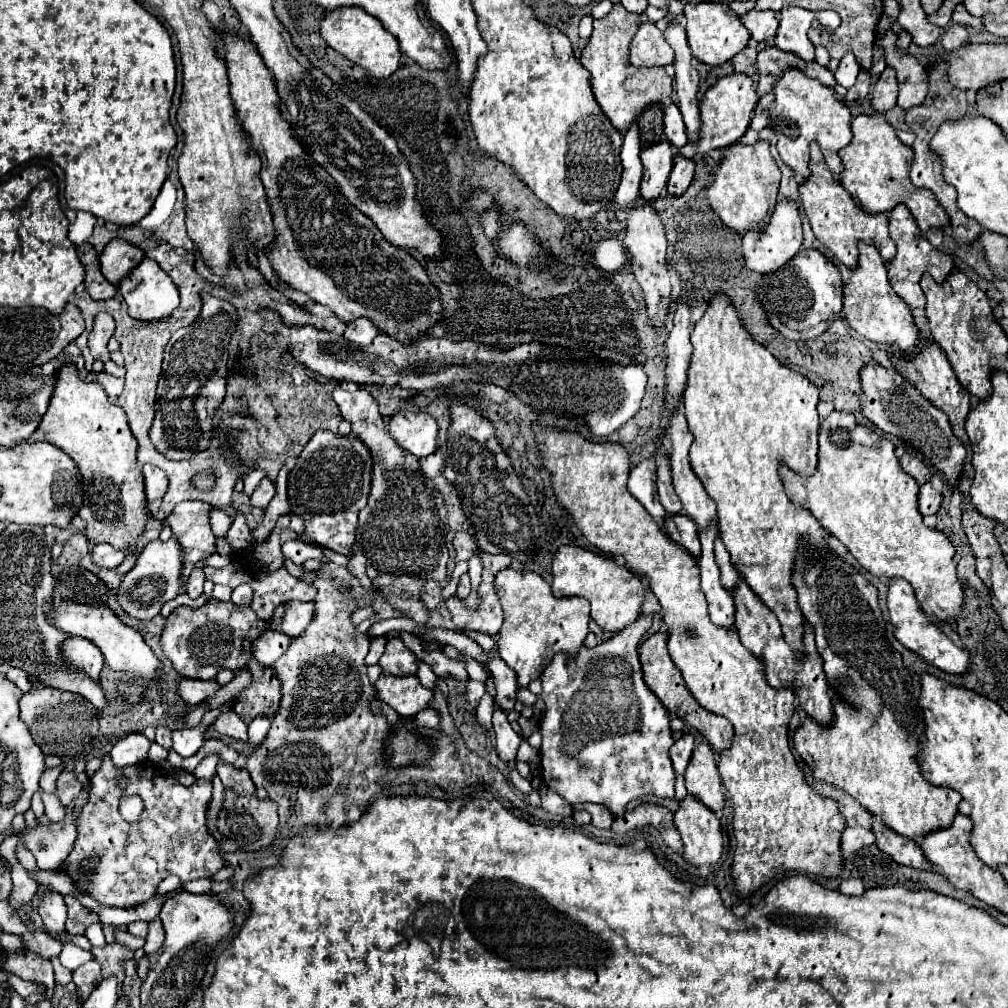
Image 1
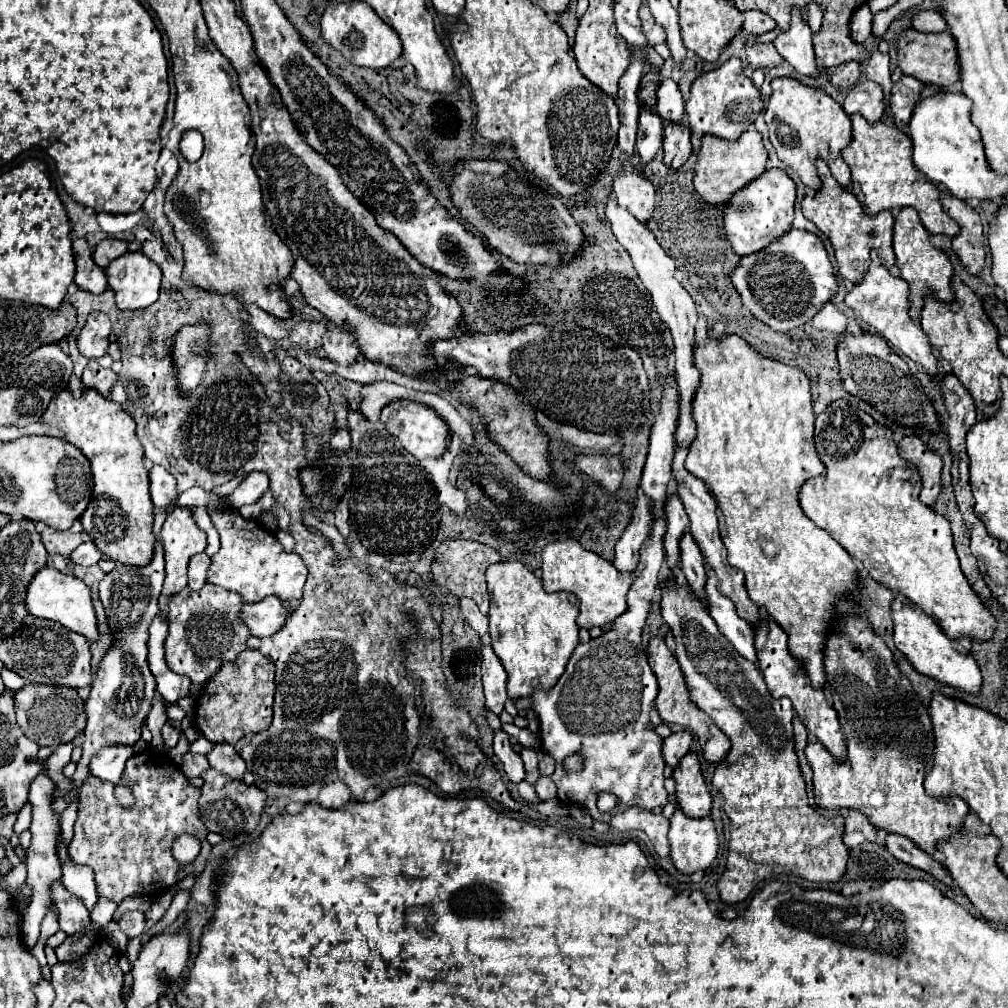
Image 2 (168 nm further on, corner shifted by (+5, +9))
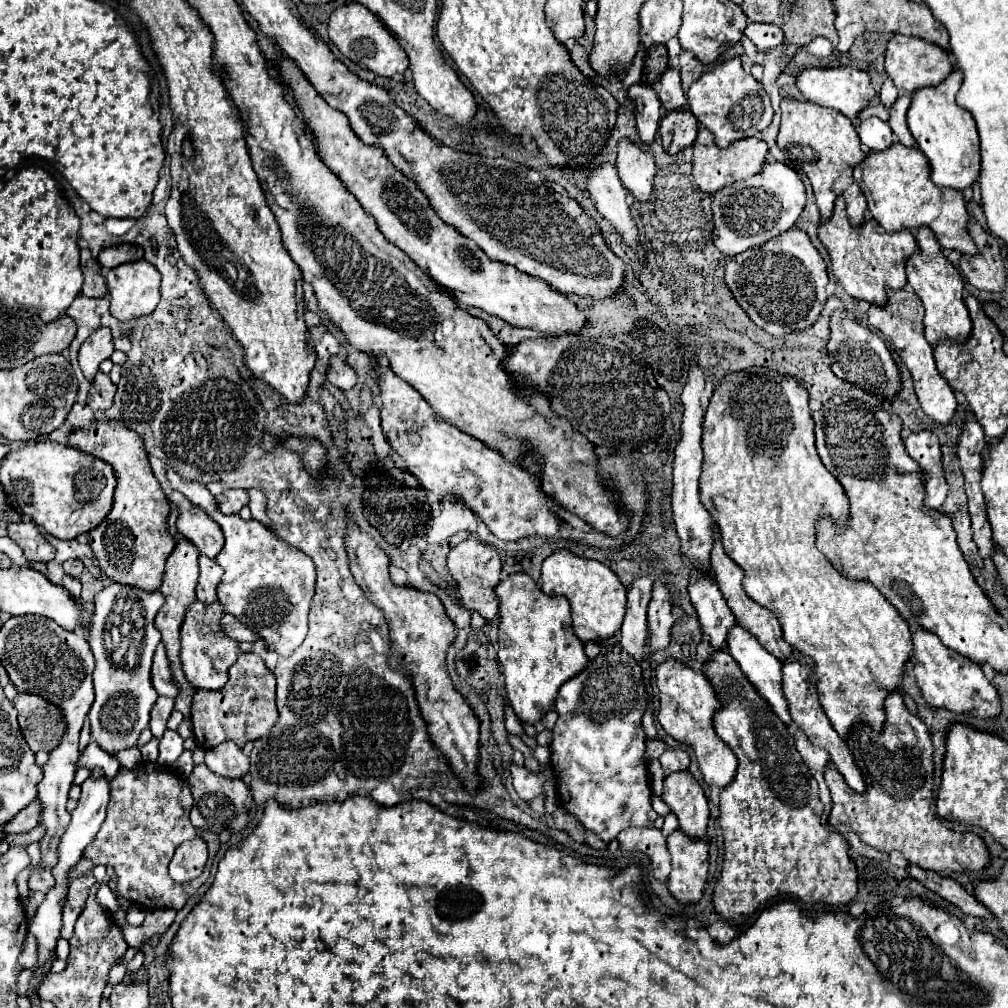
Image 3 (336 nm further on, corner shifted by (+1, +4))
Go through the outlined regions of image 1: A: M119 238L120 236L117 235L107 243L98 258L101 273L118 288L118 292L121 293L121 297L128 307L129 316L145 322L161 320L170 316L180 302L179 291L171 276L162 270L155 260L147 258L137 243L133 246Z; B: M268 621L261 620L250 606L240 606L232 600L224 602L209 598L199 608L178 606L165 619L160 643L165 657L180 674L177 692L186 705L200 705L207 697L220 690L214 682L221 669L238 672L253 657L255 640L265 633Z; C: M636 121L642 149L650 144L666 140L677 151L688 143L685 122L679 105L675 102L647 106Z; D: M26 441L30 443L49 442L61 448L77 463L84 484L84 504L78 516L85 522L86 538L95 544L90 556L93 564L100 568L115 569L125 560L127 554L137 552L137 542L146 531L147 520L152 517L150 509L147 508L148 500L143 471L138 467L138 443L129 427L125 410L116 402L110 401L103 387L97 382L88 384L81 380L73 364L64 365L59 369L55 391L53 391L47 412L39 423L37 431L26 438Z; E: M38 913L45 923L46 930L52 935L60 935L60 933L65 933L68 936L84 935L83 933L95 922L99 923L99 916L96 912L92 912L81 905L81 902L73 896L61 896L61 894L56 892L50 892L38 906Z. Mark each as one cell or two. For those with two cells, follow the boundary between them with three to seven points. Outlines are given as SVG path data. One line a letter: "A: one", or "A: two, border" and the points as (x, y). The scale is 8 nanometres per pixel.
A: two, border (145, 256), (118, 282), (118, 285)
B: two, border (180, 677), (197, 678), (213, 680)
C: two, border (664, 104), (662, 118), (664, 139)
D: two, border (95, 545), (97, 543), (109, 544), (112, 547), (121, 549), (126, 554)
E: two, border (64, 897), (63, 903), (67, 913), (65, 932)

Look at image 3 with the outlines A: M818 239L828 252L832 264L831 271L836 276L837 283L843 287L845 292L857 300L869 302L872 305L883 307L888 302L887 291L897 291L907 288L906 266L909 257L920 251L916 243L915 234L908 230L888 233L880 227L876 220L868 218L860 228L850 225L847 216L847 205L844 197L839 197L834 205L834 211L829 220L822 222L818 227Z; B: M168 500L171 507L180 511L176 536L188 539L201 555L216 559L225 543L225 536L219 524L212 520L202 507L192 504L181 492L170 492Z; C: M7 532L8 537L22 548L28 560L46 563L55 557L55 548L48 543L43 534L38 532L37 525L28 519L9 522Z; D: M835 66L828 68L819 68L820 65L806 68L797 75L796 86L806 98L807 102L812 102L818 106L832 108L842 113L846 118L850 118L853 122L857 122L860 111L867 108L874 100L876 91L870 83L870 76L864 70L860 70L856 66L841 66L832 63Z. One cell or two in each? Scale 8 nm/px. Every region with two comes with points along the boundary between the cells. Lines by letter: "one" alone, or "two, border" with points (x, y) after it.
A: one
B: one
C: one
D: one

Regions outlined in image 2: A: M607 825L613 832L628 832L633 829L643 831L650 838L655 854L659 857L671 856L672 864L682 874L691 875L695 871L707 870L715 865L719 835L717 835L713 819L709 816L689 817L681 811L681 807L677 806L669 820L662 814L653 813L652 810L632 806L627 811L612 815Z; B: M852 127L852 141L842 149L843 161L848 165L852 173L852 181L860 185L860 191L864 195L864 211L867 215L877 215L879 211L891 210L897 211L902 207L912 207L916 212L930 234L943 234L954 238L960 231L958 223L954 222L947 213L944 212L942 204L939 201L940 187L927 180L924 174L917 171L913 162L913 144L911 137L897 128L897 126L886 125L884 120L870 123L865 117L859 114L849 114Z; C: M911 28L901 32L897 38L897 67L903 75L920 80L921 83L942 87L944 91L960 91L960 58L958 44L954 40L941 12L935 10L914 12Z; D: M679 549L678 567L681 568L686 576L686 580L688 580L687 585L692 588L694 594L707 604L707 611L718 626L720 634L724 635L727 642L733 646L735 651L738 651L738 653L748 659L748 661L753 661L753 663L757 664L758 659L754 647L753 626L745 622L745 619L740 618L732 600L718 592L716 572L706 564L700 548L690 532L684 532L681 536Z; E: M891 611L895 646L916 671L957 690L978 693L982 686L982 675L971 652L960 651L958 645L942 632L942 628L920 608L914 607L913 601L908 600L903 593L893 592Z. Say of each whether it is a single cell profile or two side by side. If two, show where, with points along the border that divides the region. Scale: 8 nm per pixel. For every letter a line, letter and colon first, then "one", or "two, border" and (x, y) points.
A: two, border (669, 820), (667, 831), (669, 855)
B: one
C: two, border (912, 27), (924, 32), (948, 30)
D: two, border (705, 563), (703, 592), (706, 602)
E: one

